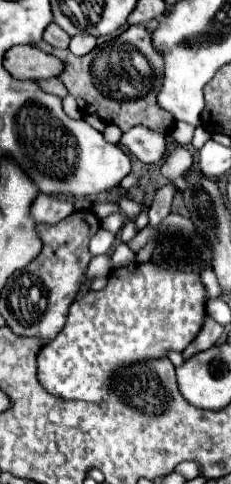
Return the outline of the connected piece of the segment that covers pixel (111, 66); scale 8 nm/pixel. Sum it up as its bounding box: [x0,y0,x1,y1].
[35,23,173,133]

